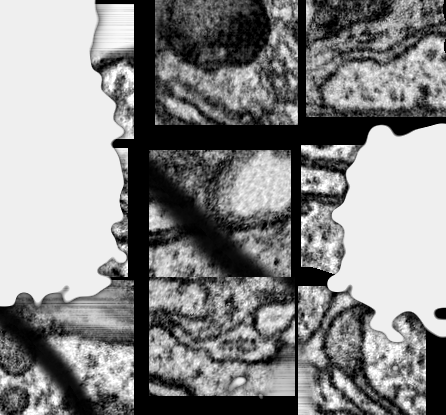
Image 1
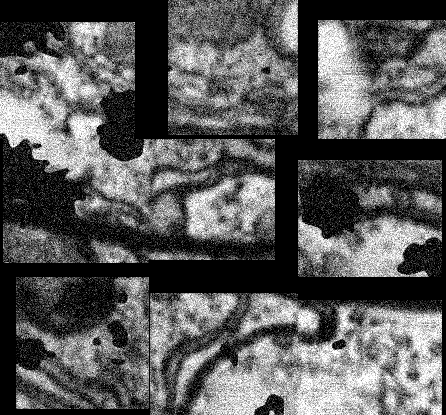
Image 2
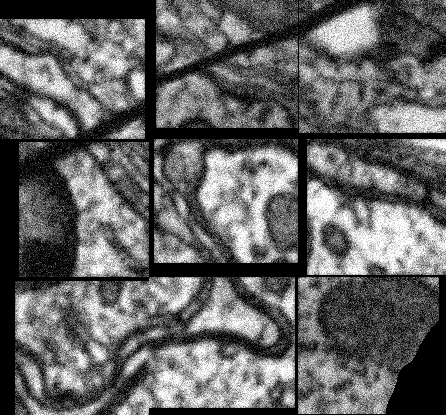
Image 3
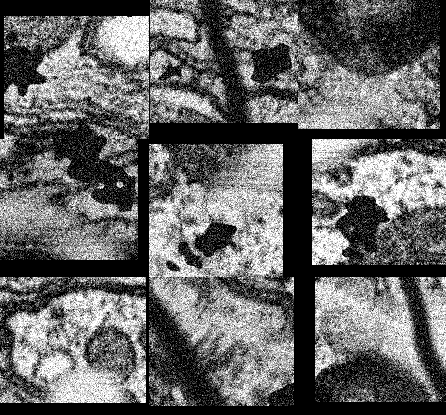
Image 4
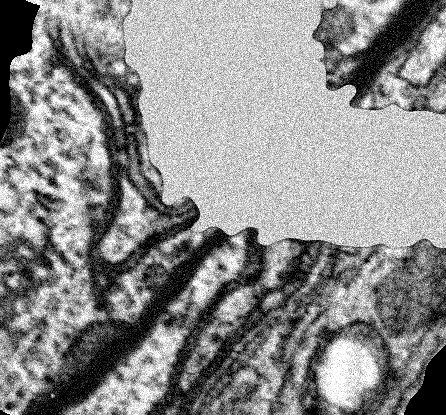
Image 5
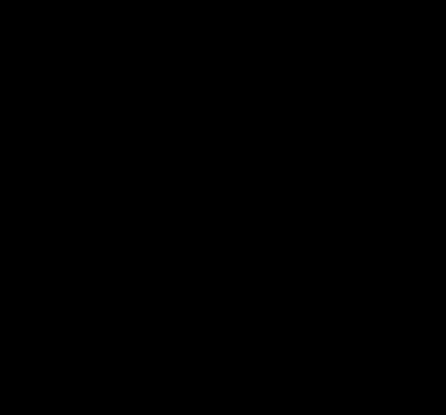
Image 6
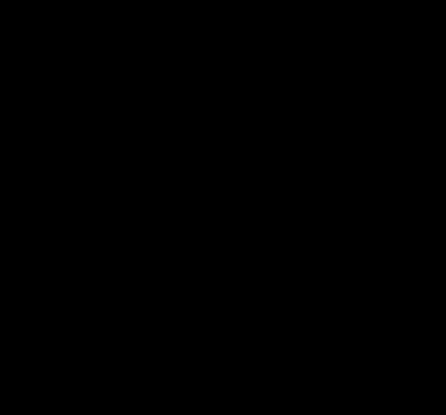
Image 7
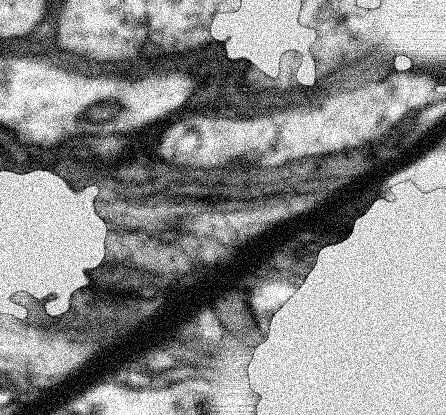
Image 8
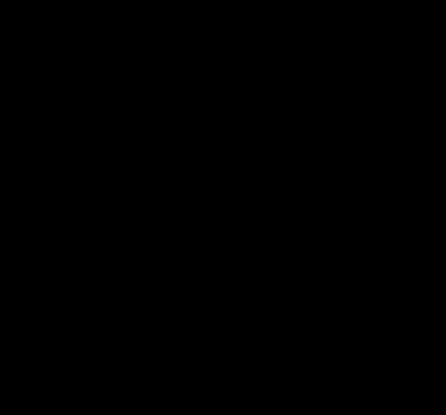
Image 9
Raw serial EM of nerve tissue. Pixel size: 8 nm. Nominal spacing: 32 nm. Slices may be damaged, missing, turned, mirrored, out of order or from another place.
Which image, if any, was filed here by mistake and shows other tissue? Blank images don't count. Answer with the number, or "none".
8

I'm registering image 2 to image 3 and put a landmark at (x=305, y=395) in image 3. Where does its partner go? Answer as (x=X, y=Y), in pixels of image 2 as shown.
(x=366, y=363)

